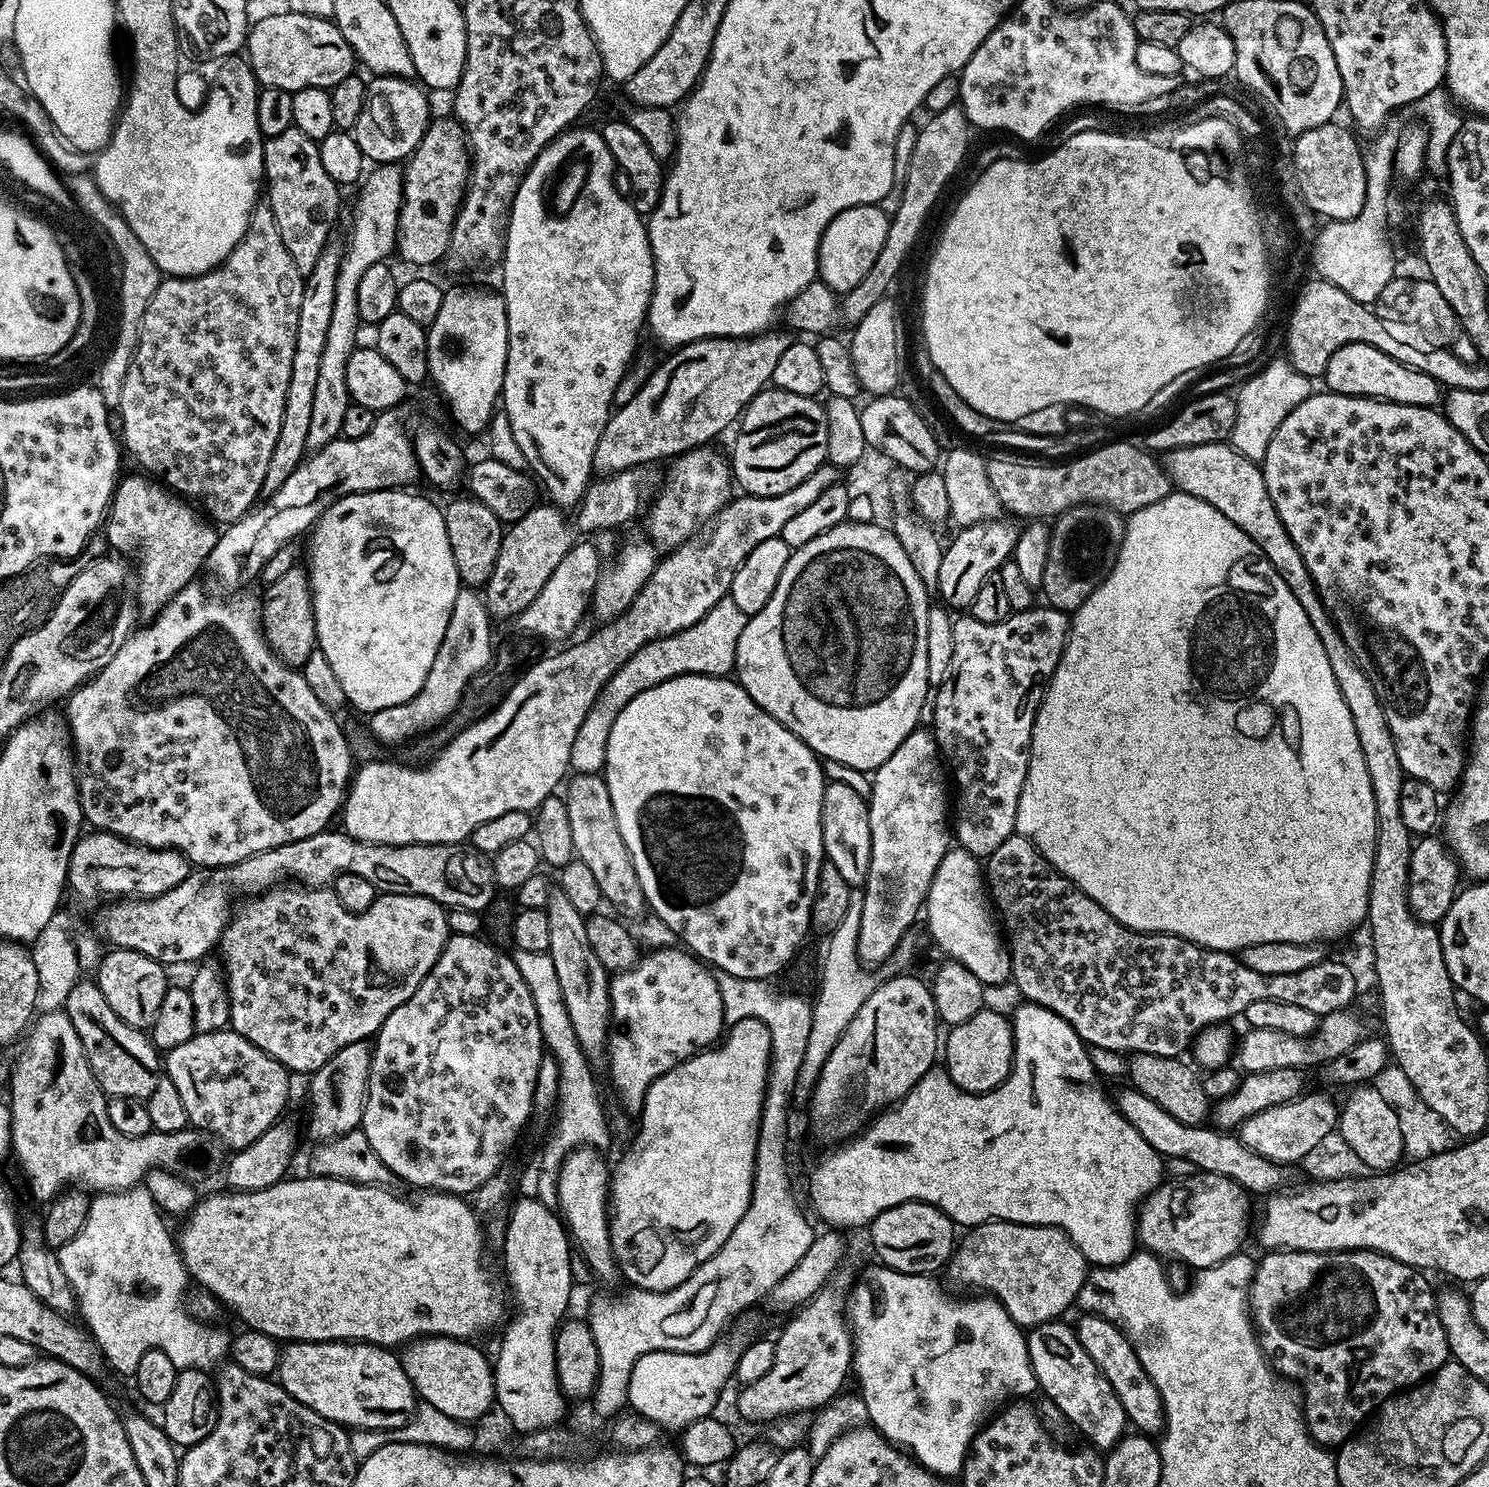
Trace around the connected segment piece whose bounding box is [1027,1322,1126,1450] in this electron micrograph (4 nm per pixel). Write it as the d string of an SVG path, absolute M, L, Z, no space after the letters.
M1064 1322L1037 1324L1027 1333L1028 1353L1039 1391L1056 1403L1056 1408L1089 1440L1096 1450L1111 1450L1126 1432L1122 1402L1114 1394L1110 1382L1094 1366L1090 1354L1082 1350L1075 1331Z

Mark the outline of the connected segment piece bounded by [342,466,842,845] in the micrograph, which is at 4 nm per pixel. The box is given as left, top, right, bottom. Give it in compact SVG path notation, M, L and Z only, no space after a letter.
M821 466L821 467L818 467L814 470L814 474L810 474L802 482L798 482L798 486L794 486L794 490L786 490L786 494L778 494L777 496L750 496L747 494L740 494L740 497L738 497L739 495L737 495L735 498L729 499L728 503L725 504L724 507L721 508L720 511L716 513L714 519L711 521L710 527L707 529L707 532L709 531L708 537L705 538L704 544L702 541L696 540L697 538L689 538L688 541L685 542L685 544L679 544L679 546L677 548L671 549L671 551L669 551L667 553L667 555L665 555L668 557L666 557L665 560L663 557L663 559L661 559L659 561L659 563L657 563L656 567L654 568L654 570L652 572L652 576L649 577L649 579L644 584L641 591L633 599L632 604L629 605L629 607L627 609L625 609L625 611L623 613L621 613L617 618L607 621L607 623L605 623L603 625L602 628L604 628L604 629L602 629L601 632L596 632L593 634L593 636L588 636L585 638L585 640L578 641L577 644L569 643L567 646L564 646L564 647L569 646L569 648L564 648L561 650L561 652L556 652L553 654L553 656L548 656L545 658L545 660L538 661L537 664L533 666L533 668L531 665L531 667L529 667L527 669L527 671L525 671L524 675L519 677L519 679L517 679L515 681L515 683L513 683L511 685L511 687L509 687L506 695L503 697L503 699L501 699L501 700L504 700L504 699L505 700L502 701L501 704L497 706L497 708L495 705L495 707L493 707L491 709L491 711L489 711L488 715L482 717L481 720L471 721L471 723L469 723L468 728L466 730L462 730L462 734L458 734L457 736L455 736L451 740L451 742L448 745L446 745L443 748L443 750L441 750L441 752L438 752L438 753L436 753L435 756L431 757L431 759L429 759L427 761L426 766L416 766L416 767L420 767L420 768L400 768L396 772L395 766L392 765L391 762L388 760L372 760L369 762L369 764L362 765L361 768L359 765L359 767L357 767L355 769L354 775L351 777L350 787L346 793L346 799L342 805L342 817L344 816L344 825L342 825L343 831L345 833L347 833L347 835L351 836L353 840L360 841L361 844L458 844L458 845L463 845L465 843L465 841L467 841L469 839L469 837L471 837L472 832L474 830L478 830L478 826L482 826L482 822L490 822L490 818L499 818L501 814L510 814L510 810L518 810L519 812L531 813L533 810L539 808L541 802L543 802L543 800L545 800L547 798L547 796L553 795L553 793L555 793L557 791L557 789L559 789L556 787L558 787L560 783L561 783L560 787L561 787L561 785L563 785L565 783L566 777L569 775L569 772L570 772L570 749L574 746L574 737L576 737L578 734L578 726L582 726L582 718L586 718L586 714L590 710L590 706L594 706L594 702L596 700L600 699L600 691L603 690L606 687L606 685L608 685L608 679L610 679L612 677L612 675L615 674L615 672L617 672L621 668L621 666L623 666L624 663L626 663L626 661L628 661L628 659L631 658L631 656L633 656L634 653L636 653L638 650L642 650L642 646L646 646L647 644L649 644L650 642L654 642L655 640L660 640L661 638L663 638L663 636L669 636L670 634L674 634L675 632L681 632L682 630L686 630L690 626L694 626L694 622L698 622L699 620L701 620L708 613L708 611L710 611L710 609L712 609L713 606L715 606L715 604L718 603L719 600L725 599L725 597L727 597L729 595L729 593L731 593L732 583L734 582L734 574L738 570L738 566L742 566L742 562L746 558L746 554L750 554L750 550L754 550L754 546L758 546L758 542L766 542L766 538L774 538L775 536L779 536L780 531L782 530L783 526L785 526L786 522L790 521L790 518L793 518L793 516L795 516L796 514L801 513L802 510L804 510L806 507L810 506L810 504L812 502L817 501L818 496L820 494L822 494L823 491L826 491L828 488L834 488L835 486L837 486L838 481L841 479L841 478L839 478L839 476L842 476L841 469L839 469L835 466Z

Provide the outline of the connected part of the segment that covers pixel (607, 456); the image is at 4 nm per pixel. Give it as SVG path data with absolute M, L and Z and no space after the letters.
M769 330L758 336L750 336L747 338L733 338L730 336L718 336L715 340L695 340L692 344L686 344L675 349L676 352L669 360L661 359L657 363L656 368L652 372L652 376L649 378L645 385L638 390L634 398L630 399L626 405L617 407L613 411L612 415L608 417L606 426L602 430L602 438L598 438L598 450L594 450L594 462L592 463L593 469L600 474L611 474L613 472L621 472L627 468L638 468L641 466L651 465L652 460L664 460L667 456L671 458L679 458L684 455L685 452L692 451L693 448L703 448L712 439L715 438L719 432L724 432L728 427L735 425L737 421L741 419L742 413L745 408L748 407L748 403L760 392L763 392L766 385L771 381L774 374L774 366L778 365L779 359L782 358L782 354L787 350L790 340L789 337L779 336L776 330Z

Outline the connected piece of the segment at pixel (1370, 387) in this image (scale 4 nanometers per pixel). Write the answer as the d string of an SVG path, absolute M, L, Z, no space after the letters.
M1350 343L1334 352L1322 377L1325 387L1347 396L1364 396L1372 399L1394 401L1396 404L1435 407L1442 398L1442 386L1430 374L1414 370L1390 358L1384 351L1364 343Z

